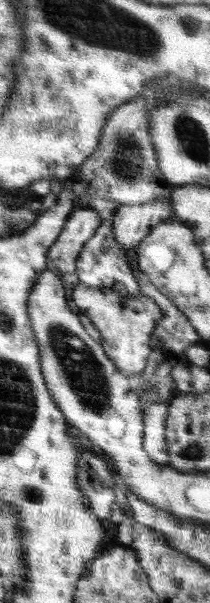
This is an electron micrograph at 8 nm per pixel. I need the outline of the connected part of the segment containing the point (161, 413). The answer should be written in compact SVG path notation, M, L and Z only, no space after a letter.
M160 401L145 408L144 449L156 464L169 464L168 419L170 401Z

